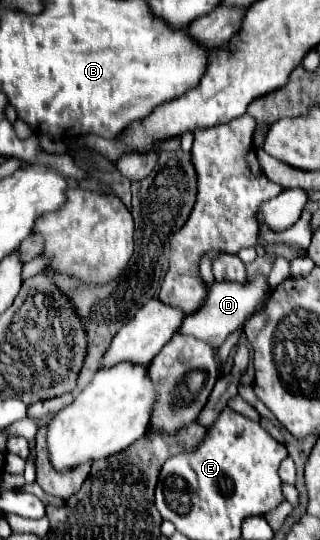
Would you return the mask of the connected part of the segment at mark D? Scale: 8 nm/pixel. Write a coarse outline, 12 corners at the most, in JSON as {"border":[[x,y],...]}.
{"border":[[264,274],[214,282],[180,334],[220,348],[268,304]]}

